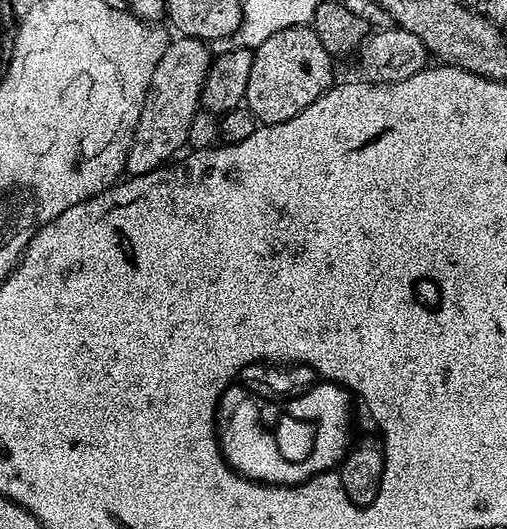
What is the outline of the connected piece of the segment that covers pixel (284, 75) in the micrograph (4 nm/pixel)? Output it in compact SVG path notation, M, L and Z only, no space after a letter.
M296 26L280 30L263 45L253 49L252 74L248 77L245 107L258 119L259 125L288 122L300 110L308 110L335 83L335 57L324 50L324 42L316 38L313 27Z

